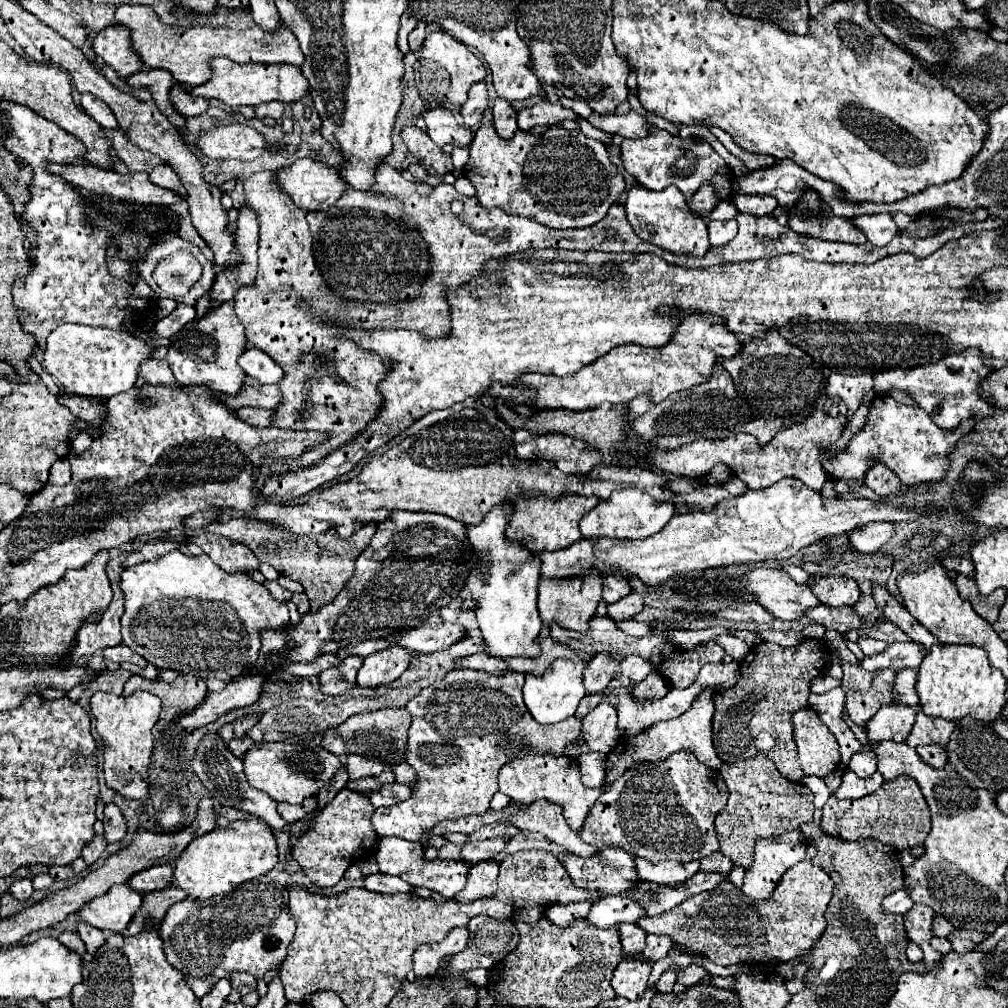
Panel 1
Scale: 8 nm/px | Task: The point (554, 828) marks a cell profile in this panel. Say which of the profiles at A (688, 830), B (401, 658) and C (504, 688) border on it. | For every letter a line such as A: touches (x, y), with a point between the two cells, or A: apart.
A: touches (587, 842)
B: apart
C: touches (458, 818)

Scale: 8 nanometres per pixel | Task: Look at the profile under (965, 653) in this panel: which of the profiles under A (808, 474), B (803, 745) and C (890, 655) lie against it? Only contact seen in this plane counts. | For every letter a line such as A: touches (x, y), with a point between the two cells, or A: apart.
A: apart
B: apart
C: touches (923, 659)

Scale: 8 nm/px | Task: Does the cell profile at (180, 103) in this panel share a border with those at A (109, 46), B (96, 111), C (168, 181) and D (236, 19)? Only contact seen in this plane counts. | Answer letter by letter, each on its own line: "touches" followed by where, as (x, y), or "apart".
A: apart
B: apart
C: apart
D: touches (180, 84)

